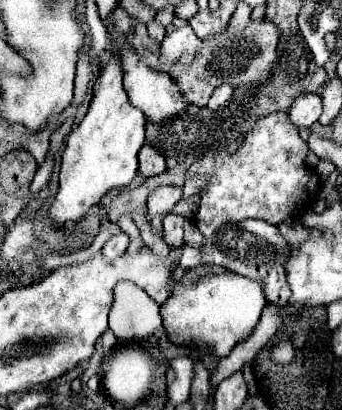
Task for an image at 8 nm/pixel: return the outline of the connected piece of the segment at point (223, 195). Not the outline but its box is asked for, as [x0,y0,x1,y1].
[194,113,320,237]

